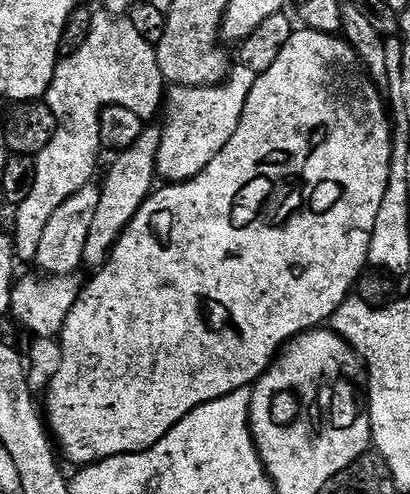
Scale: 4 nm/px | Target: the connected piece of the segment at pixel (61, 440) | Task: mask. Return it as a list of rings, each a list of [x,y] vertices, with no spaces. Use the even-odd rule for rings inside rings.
[[[306,27],[292,32],[289,43],[285,43],[273,67],[256,76],[241,123],[237,123],[237,131],[233,131],[233,139],[221,147],[221,151],[197,176],[190,177],[188,181],[164,184],[164,189],[159,187],[152,192],[128,223],[127,230],[119,236],[107,261],[92,276],[95,278],[84,284],[77,303],[69,311],[61,334],[59,370],[52,375],[45,390],[45,424],[64,458],[67,456],[75,467],[82,467],[104,461],[106,457],[143,453],[197,407],[238,389],[254,386],[287,342],[308,329],[320,328],[334,318],[343,302],[352,296],[359,278],[369,265],[367,256],[373,223],[377,223],[377,211],[381,208],[381,199],[385,199],[391,174],[393,140],[387,112],[386,100],[348,41],[342,36]]]

